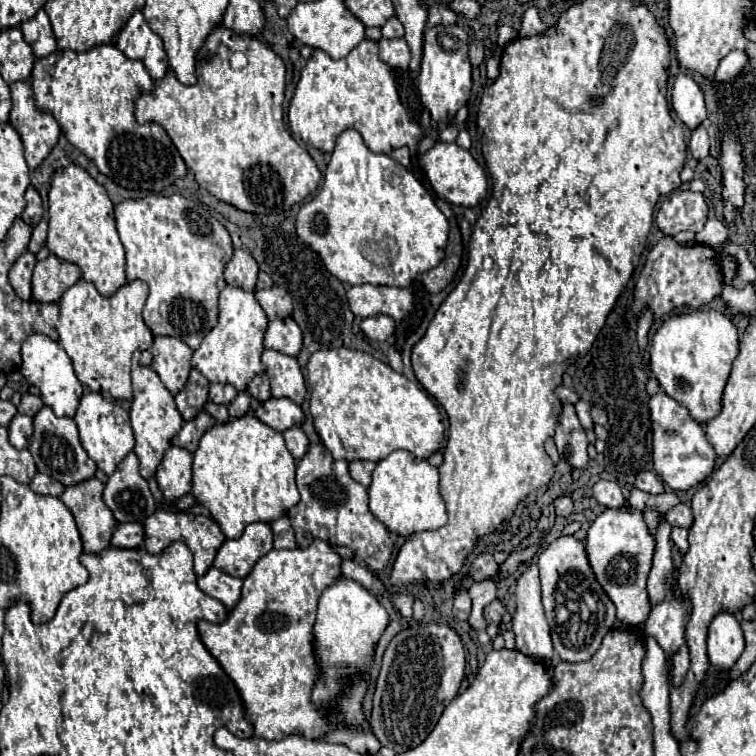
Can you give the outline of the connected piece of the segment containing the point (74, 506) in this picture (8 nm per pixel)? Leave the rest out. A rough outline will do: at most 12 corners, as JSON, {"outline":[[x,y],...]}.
{"outline":[[93,477],[59,499],[73,513],[87,553],[111,547],[117,521]]}

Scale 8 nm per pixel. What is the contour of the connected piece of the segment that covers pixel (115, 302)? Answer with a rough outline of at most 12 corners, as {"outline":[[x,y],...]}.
{"outline":[[77,281],[59,301],[59,343],[95,393],[133,399],[131,361],[152,363],[149,287],[111,297]]}

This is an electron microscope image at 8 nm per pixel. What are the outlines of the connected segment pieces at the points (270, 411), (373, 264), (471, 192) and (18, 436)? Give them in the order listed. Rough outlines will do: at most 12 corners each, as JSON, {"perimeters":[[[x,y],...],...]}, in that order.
{"perimeters":[[[291,399],[261,403],[255,417],[281,433],[305,415]],[[337,137],[297,235],[343,283],[409,287],[449,223],[401,163]],[[455,143],[421,157],[433,191],[475,207],[487,195],[483,167]],[[15,415],[9,441],[15,449],[27,449],[33,435],[33,419]]]}

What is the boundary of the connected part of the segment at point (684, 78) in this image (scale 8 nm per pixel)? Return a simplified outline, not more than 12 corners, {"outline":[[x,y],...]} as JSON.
{"outline":[[689,75],[675,77],[671,107],[689,129],[707,117],[703,91]]}

